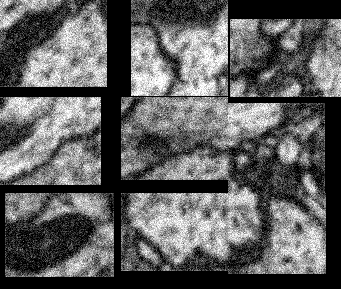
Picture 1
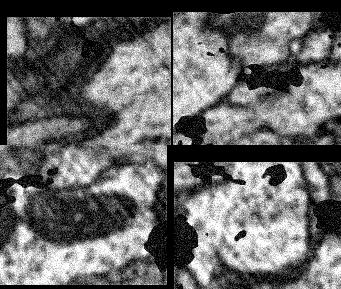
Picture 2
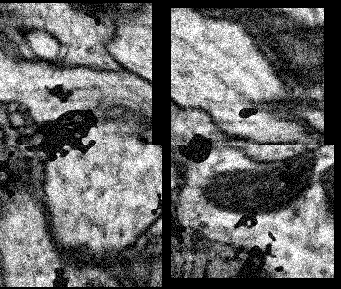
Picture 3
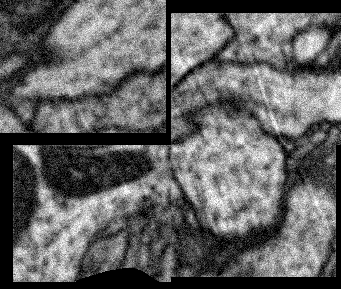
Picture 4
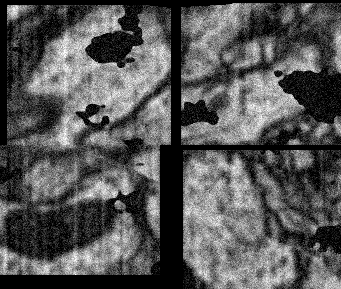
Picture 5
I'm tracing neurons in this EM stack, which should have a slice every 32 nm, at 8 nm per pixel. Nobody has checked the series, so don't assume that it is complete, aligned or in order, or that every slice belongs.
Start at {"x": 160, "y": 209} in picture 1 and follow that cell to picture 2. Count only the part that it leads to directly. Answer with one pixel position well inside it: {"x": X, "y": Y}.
{"x": 250, "y": 202}

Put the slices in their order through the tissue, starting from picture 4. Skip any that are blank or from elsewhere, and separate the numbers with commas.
4, 3, 1, 2, 5

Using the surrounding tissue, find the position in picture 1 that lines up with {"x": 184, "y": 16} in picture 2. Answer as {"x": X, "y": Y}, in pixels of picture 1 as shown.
{"x": 87, "y": 9}

